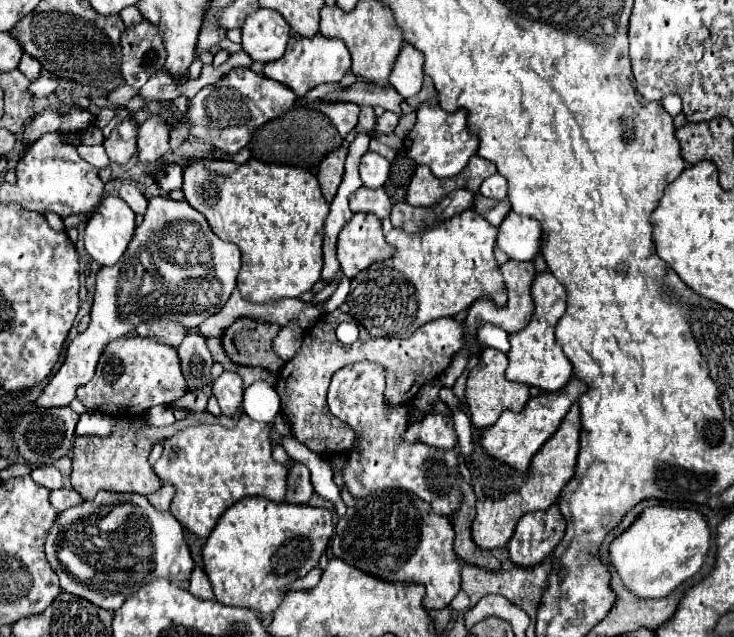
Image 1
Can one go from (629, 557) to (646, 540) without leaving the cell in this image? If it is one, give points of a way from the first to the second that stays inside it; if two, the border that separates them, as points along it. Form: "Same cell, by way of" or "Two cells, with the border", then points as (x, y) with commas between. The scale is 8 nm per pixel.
Same cell, by way of (635, 547)

